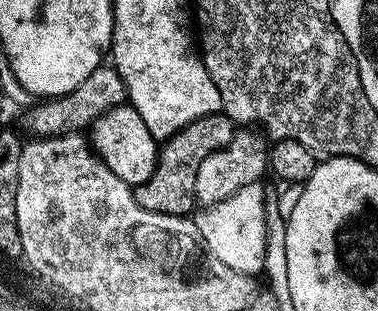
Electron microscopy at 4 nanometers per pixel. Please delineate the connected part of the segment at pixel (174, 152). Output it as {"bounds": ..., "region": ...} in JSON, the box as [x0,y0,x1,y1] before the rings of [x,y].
{"bounds":[134,113,236,217],"region":[[[213,113],[201,117],[186,125],[176,135],[161,142],[158,151],[158,165],[148,180],[134,189],[134,198],[140,207],[153,213],[163,213],[173,217],[185,217],[196,209],[196,171],[200,171],[200,163],[208,159],[214,151],[220,151],[232,143],[236,132],[234,120],[225,113]]]}

